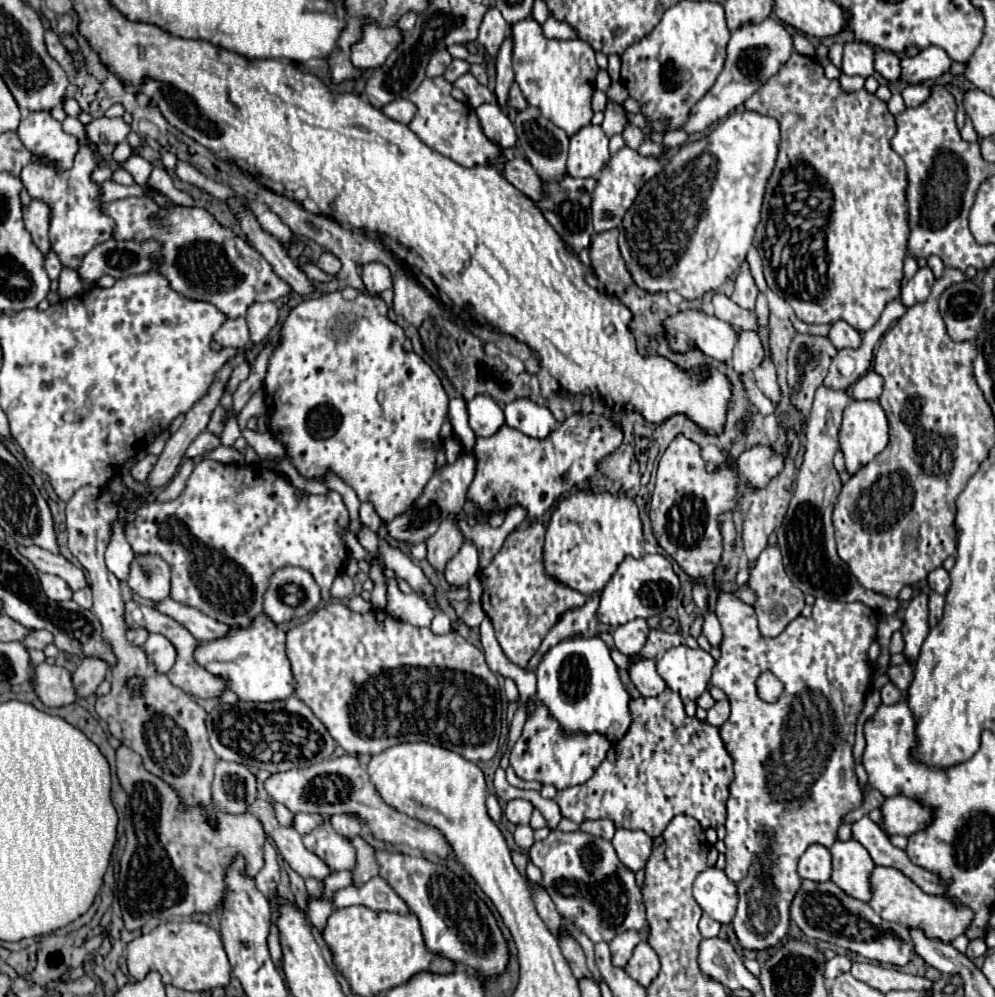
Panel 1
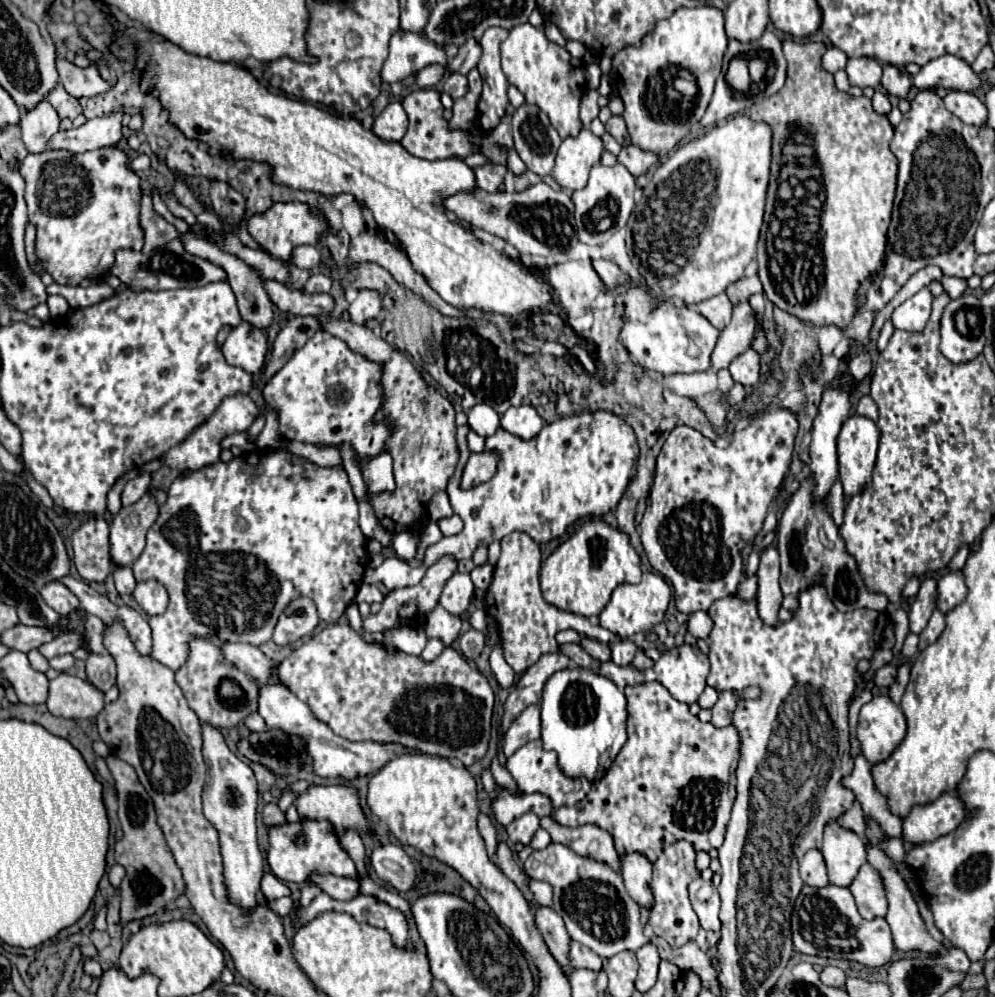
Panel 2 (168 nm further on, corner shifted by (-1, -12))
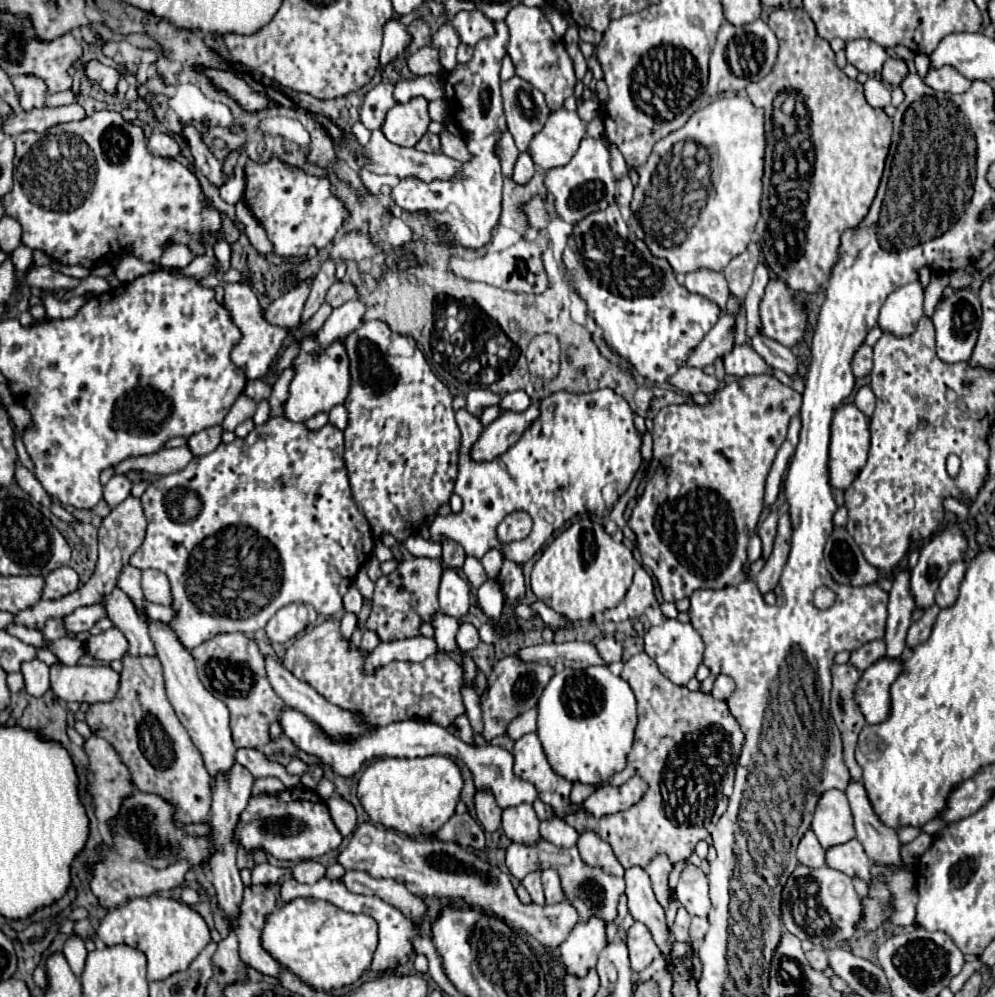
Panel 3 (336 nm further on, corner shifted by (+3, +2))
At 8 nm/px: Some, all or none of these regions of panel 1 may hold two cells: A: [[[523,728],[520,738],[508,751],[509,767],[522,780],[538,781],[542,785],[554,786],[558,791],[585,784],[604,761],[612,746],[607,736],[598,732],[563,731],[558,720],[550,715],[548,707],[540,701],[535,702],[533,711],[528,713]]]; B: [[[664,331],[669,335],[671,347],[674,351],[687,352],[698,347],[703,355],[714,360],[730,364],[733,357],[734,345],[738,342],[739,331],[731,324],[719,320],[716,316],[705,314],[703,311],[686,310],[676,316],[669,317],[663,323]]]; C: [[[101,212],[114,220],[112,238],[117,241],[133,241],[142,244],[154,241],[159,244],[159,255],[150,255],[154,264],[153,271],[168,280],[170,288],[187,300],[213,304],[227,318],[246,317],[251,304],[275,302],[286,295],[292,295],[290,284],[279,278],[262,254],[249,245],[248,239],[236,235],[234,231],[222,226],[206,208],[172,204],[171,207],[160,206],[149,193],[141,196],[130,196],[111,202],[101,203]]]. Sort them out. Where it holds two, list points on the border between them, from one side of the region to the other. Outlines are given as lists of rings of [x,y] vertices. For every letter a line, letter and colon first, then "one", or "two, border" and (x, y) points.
A: one
B: one
C: one

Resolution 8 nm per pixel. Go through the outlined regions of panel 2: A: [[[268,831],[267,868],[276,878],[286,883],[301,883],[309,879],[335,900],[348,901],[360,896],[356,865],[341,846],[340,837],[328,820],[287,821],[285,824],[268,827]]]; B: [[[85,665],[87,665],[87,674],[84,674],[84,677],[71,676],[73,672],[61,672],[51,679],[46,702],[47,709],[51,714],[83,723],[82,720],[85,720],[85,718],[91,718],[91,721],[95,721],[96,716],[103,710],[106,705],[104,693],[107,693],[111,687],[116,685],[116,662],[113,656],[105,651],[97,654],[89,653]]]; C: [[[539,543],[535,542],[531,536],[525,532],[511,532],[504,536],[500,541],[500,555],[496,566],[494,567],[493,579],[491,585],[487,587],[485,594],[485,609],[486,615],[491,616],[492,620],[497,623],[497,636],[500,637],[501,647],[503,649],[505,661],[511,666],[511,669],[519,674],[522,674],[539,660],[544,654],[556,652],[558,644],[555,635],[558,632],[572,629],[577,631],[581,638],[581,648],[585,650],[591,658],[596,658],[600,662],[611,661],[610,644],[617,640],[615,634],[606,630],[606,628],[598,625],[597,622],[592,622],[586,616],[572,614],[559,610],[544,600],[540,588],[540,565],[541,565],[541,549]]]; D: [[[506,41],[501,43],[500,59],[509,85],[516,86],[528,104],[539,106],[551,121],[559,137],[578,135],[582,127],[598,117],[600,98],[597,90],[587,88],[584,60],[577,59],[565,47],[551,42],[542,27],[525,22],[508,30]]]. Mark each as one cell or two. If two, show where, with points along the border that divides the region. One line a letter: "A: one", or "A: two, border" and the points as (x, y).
A: two, border (309, 879), (316, 872), (355, 879)
B: two, border (83, 677), (94, 685), (104, 692)
C: two, border (582, 635), (584, 634), (609, 645)
D: two, border (587, 88), (582, 93), (579, 102), (578, 118), (582, 126)

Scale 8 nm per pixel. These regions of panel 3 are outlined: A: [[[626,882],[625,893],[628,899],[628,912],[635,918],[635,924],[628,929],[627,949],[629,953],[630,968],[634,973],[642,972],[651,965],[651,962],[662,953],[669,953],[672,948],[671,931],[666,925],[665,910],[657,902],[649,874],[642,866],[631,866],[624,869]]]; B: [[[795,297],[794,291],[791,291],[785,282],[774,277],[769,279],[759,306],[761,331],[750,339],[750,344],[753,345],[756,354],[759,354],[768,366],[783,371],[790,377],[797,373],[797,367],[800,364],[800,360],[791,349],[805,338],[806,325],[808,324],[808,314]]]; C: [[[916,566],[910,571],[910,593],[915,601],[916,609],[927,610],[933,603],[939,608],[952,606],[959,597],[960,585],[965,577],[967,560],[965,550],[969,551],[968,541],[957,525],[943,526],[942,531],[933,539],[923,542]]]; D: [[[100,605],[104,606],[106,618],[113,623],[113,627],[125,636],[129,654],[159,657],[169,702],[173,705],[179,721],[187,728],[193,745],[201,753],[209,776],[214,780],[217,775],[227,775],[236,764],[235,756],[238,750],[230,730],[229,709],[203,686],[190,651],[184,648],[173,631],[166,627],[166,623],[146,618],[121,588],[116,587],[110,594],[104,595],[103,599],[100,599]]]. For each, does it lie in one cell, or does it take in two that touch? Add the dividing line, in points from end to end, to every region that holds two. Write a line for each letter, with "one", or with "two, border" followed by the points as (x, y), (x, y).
A: two, border (636, 921), (640, 921), (649, 930), (654, 943), (662, 952)
B: two, border (760, 331), (775, 339), (790, 349)
C: two, border (964, 560), (956, 560), (946, 569), (935, 590), (935, 602)
D: two, border (147, 618), (146, 621), (156, 654)

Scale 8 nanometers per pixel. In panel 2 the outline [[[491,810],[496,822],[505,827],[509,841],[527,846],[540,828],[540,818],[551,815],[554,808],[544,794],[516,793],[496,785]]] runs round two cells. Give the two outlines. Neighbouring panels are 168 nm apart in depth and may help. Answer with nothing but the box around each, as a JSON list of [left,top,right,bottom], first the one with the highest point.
[[491,785,554,827],[505,812,540,845]]

